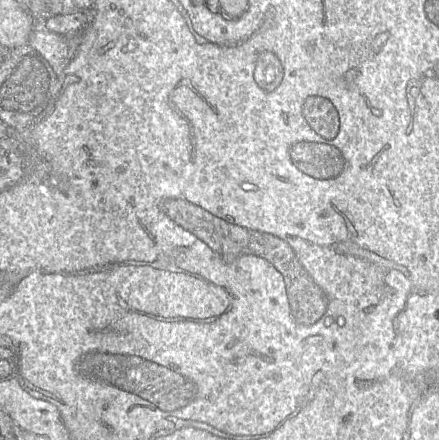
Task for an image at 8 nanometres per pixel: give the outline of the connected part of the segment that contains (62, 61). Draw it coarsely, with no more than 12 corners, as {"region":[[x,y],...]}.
{"region":[[37,26],[27,44],[59,76],[70,57],[66,38]]}

